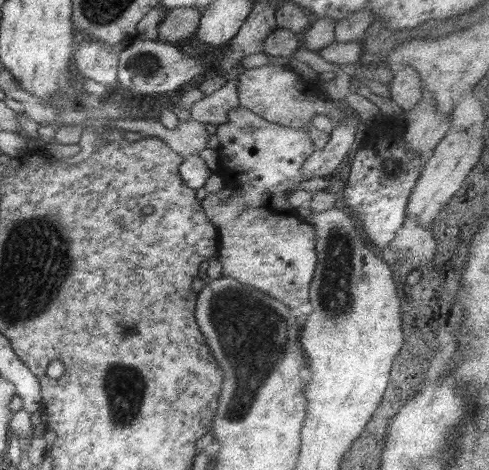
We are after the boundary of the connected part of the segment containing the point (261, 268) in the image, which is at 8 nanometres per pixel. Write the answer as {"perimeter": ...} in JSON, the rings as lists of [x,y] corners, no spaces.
{"perimeter":[[[241,106],[233,108],[225,124],[216,124],[216,127],[220,140],[217,174],[222,178],[224,187],[218,192],[207,193],[200,203],[219,235],[217,255],[222,264],[222,276],[265,292],[289,309],[296,310],[301,304],[309,302],[309,290],[317,264],[316,235],[315,229],[297,216],[287,196],[294,192],[299,182],[308,180],[301,175],[301,168],[316,149],[310,133],[306,127],[298,129],[273,124]]]}

